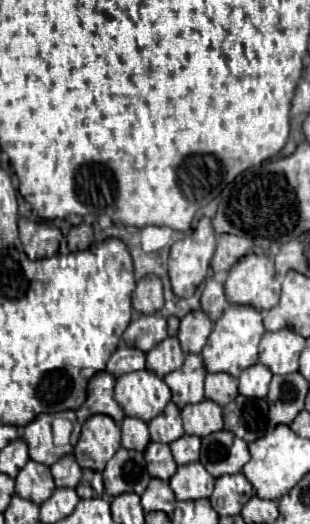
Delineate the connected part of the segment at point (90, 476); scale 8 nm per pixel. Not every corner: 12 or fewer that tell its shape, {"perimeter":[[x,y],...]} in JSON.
{"perimeter":[[85,469],[77,495],[81,499],[103,493],[99,473]]}

